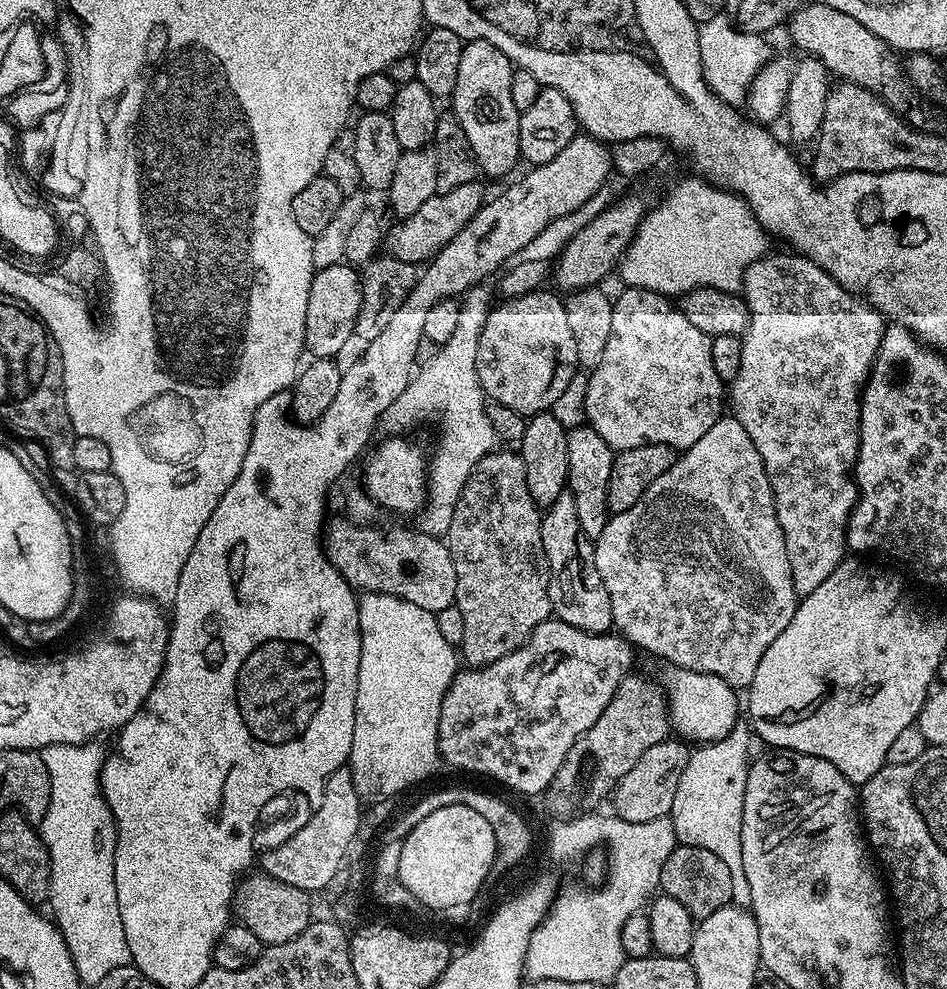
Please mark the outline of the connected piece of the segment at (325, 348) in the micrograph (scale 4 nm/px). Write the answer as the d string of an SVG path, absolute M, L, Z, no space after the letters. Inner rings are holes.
M345 262L326 266L319 269L312 277L310 294L306 302L306 314L304 315L304 346L307 351L316 358L336 358L339 352L348 344L348 339L353 339L356 331L356 319L362 302L360 293L360 272L353 265Z

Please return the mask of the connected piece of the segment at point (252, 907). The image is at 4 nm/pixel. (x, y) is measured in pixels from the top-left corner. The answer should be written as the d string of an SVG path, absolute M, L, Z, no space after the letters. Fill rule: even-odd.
M263 870L257 876L248 874L243 877L234 897L234 916L239 923L252 931L261 945L290 942L290 938L298 938L302 930L312 923L311 895L298 886L286 886L286 882L278 882L267 876Z

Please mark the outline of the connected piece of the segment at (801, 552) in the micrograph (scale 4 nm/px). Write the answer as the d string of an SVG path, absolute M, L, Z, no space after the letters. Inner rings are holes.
M766 254L758 262L754 262L744 275L742 295L748 304L748 328L742 337L742 367L738 370L738 378L730 382L730 412L738 422L742 422L746 434L750 434L754 446L758 446L758 454L762 454L762 462L766 466L766 474L770 478L770 486L774 494L778 526L782 526L782 534L790 558L790 574L794 578L794 590L797 597L802 598L818 590L818 586L822 586L822 582L826 582L826 578L834 574L834 570L846 556L848 520L856 508L858 495L854 469L856 455L860 449L860 393L864 391L864 384L868 380L868 375L872 373L872 363L875 362L880 349L886 321L859 296L847 292L838 282L834 282L834 278L830 278L830 274L826 274L826 270L822 270L822 266L818 266L813 260L807 260L799 254L772 255Z

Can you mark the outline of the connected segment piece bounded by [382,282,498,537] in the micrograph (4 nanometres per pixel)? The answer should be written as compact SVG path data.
M481 282L469 288L462 297L458 326L450 342L439 345L430 362L418 368L412 381L398 394L394 402L384 411L382 428L388 434L408 434L411 428L436 420L440 427L440 441L436 444L436 457L431 457L428 465L428 499L423 513L423 531L443 537L454 518L456 503L462 490L476 468L477 462L491 452L497 451L498 441L494 426L490 426L486 397L478 382L476 359L478 358L478 338L488 317L487 283Z

